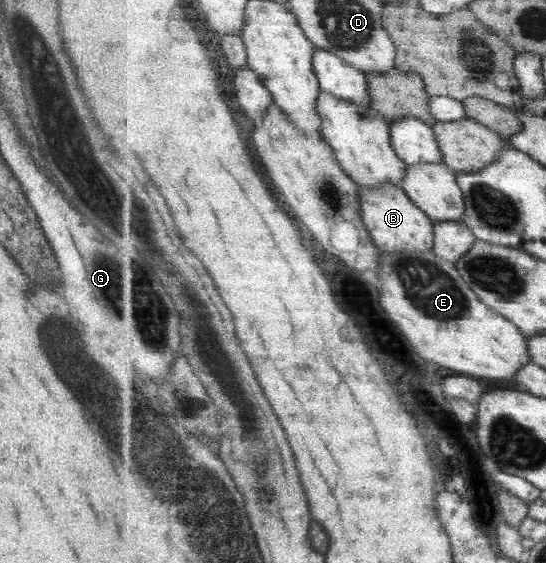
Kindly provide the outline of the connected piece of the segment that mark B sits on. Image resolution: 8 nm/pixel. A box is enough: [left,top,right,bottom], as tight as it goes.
[359,183,434,253]

